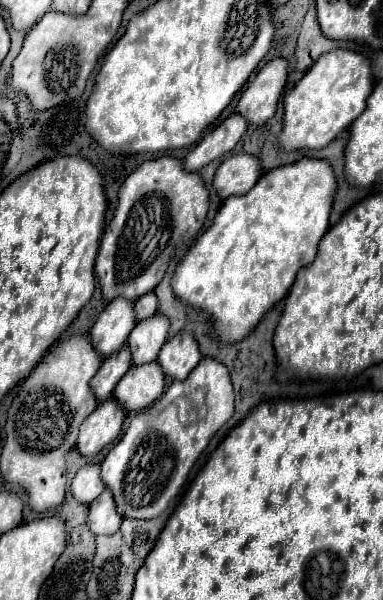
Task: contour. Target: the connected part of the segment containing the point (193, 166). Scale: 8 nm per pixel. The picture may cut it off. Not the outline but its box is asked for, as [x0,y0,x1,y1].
[183,113,247,171]

